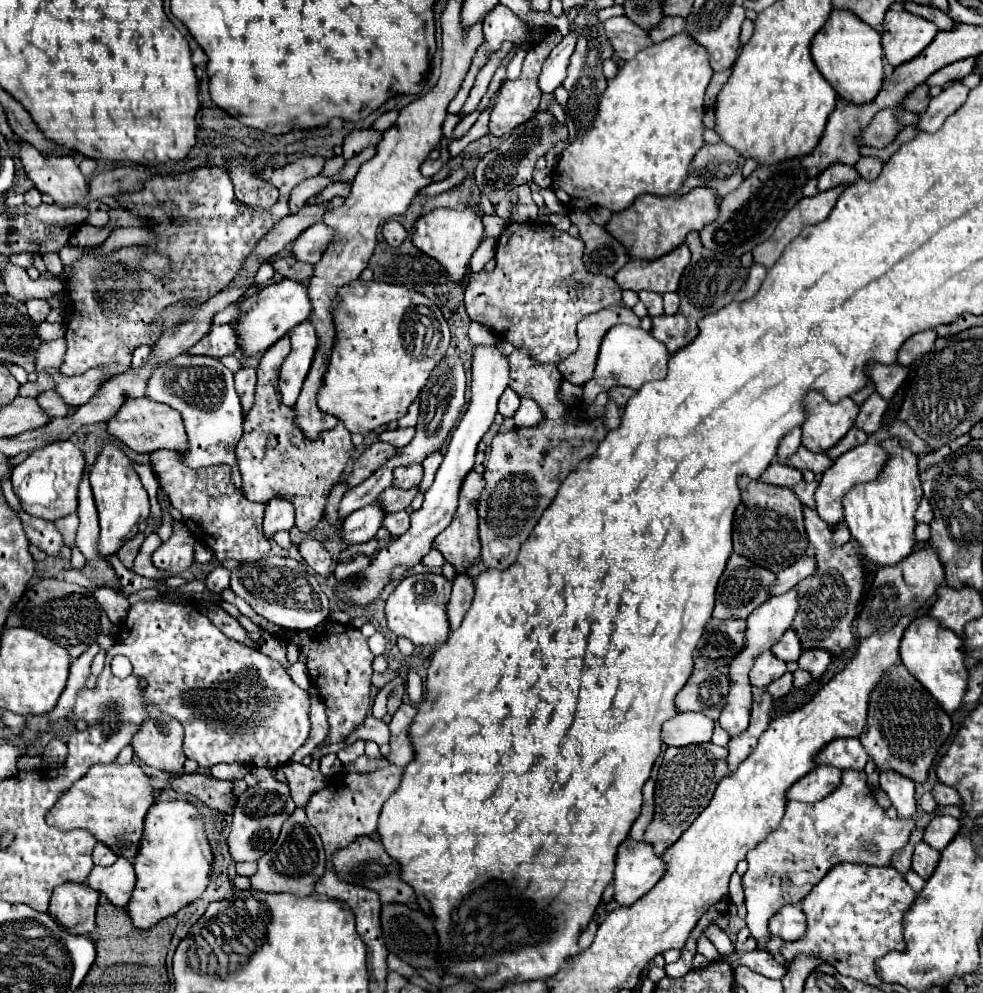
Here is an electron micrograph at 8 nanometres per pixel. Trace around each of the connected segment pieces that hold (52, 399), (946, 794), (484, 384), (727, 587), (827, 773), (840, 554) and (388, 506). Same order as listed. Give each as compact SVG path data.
M56 390L42 392L38 396L38 402L44 408L44 412L52 418L56 418L56 416L62 418L62 416L68 416L68 412L70 412L70 406L64 404L64 398L60 398L60 394L56 394Z
M936 784L934 786L934 798L938 804L946 806L946 804L962 804L962 798L958 796L958 792L946 784Z
M478 346L474 350L474 360L472 360L472 386L470 386L470 404L466 414L462 416L462 420L458 422L458 426L452 432L450 444L448 444L448 452L436 472L436 478L432 482L432 486L426 490L424 494L424 504L418 512L412 514L412 526L408 530L408 534L402 534L398 538L392 538L390 544L386 548L382 548L374 560L372 566L368 566L362 574L356 576L356 580L346 580L344 584L338 586L338 594L340 598L344 598L350 604L358 604L358 606L366 606L370 602L374 602L378 598L378 594L382 592L382 588L388 584L388 576L392 572L394 566L416 566L424 554L430 552L432 548L432 540L448 526L448 522L452 522L456 506L458 506L458 494L460 494L460 486L464 482L464 478L468 476L468 472L474 466L474 456L476 456L476 448L478 442L482 440L482 436L486 434L486 430L492 426L494 416L496 416L496 404L498 398L502 396L502 392L508 386L508 360L500 354L498 348L490 348L490 346Z
M732 554L728 560L728 566L726 566L726 570L718 582L714 618L720 618L720 620L744 618L746 620L752 614L752 610L756 610L758 606L762 606L770 598L768 588L772 586L772 582L776 582L776 576L770 570L748 562L744 556Z
M816 766L806 778L800 778L790 790L788 800L804 800L804 802L816 802L826 798L826 794L832 794L836 786L840 786L840 770L832 766Z
M804 508L804 520L806 520L810 546L816 550L818 568L816 568L816 574L812 574L810 578L804 578L804 582L798 584L800 610L794 618L792 628L798 632L804 648L824 648L836 656L846 648L854 648L856 644L852 634L852 622L856 618L856 606L864 586L860 548L854 540L848 542L846 546L834 548L830 526L814 510Z
M396 486L384 490L378 498L378 502L384 506L384 510L390 514L390 512L398 512L398 510L406 510L410 506L410 502L418 496L418 486L414 488L408 488L408 490L398 490Z

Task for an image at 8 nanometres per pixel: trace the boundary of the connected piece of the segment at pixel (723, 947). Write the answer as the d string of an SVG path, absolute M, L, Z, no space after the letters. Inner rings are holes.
M716 924L706 928L706 936L712 940L712 944L716 946L716 950L720 952L720 956L730 956L734 952L734 944L730 942L730 938L726 936L726 932L722 928L718 928Z

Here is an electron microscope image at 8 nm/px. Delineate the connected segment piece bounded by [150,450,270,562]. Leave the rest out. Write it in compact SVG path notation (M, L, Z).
M158 450L150 454L150 466L158 476L160 486L168 494L172 506L182 512L184 524L196 542L208 546L216 560L234 558L238 562L260 560L268 554L270 542L262 532L264 504L256 504L244 498L242 492L230 484L232 468L228 464L216 464L208 468L192 470L182 456L174 450Z

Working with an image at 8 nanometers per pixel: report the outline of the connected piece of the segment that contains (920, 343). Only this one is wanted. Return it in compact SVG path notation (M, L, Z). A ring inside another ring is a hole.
M924 330L924 332L918 332L912 338L908 338L904 342L904 346L900 348L900 354L898 354L900 364L910 366L914 362L914 358L922 358L934 346L936 338L938 338L936 330Z

